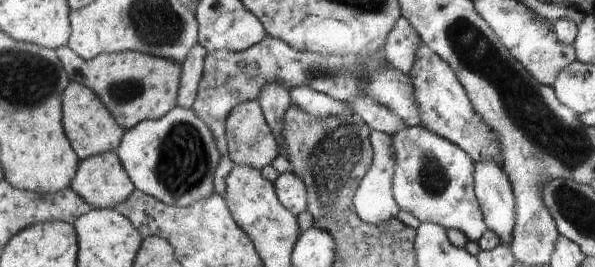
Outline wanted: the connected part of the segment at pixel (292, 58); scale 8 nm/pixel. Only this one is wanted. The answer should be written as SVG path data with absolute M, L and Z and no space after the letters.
M267 35L263 42L240 53L231 51L209 53L204 62L204 77L200 84L198 97L192 109L199 115L199 118L203 119L203 122L207 123L207 126L211 127L214 137L217 139L218 149L222 156L225 156L230 152L226 133L226 120L238 104L258 100L267 84L281 83L288 89L307 85L320 93L329 95L335 100L347 101L349 103L353 99L365 96L364 87L367 84L368 77L371 77L372 73L377 73L390 64L385 54L383 50L379 52L363 51L362 53L346 55L322 55L313 51L295 50L292 46L289 46L289 43Z

